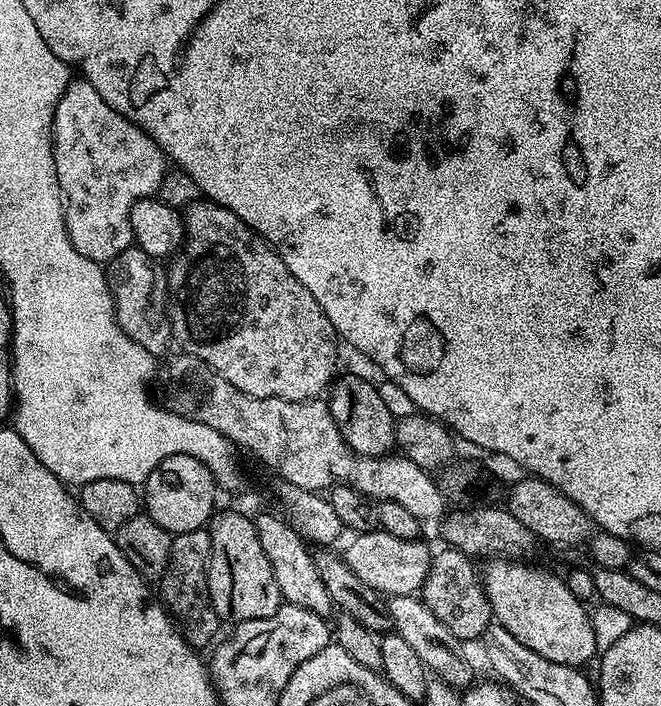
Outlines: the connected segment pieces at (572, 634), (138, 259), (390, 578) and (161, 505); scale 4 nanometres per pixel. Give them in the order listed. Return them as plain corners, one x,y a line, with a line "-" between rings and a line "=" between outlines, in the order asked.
492,558
482,568
482,587
488,605
492,607
495,623
501,624
507,632
514,634
522,646
526,646
534,654
542,654
542,658
550,658
550,662
565,664
571,668
580,668
584,663
595,657
598,652
596,635
592,629
589,609
574,594
570,594
567,583
560,580
552,572
544,568
531,568
531,563
523,560
=
139,246
128,248
107,265
108,287
112,290
112,310
116,313
118,326
138,346
160,358
170,344
170,325
167,315
156,305
156,272
152,269
153,257
148,256
=
379,530
361,532
342,551
344,565
354,572
366,587
379,592
381,597
410,596
424,584
428,567
434,555
433,549
424,545
423,539
403,540
=
174,454
158,462
158,466
154,466
154,470
150,470
145,478
142,485
142,508
167,532
175,534
198,530
204,528
214,515
217,507
216,491
218,485
203,464
186,454

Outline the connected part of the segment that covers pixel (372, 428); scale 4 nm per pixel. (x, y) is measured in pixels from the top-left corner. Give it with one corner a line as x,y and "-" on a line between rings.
352,372
339,376
331,381
327,389
326,403
342,438
357,457
389,455
396,442
394,417
386,402
382,402
379,387
375,383
372,385
366,377
355,376

